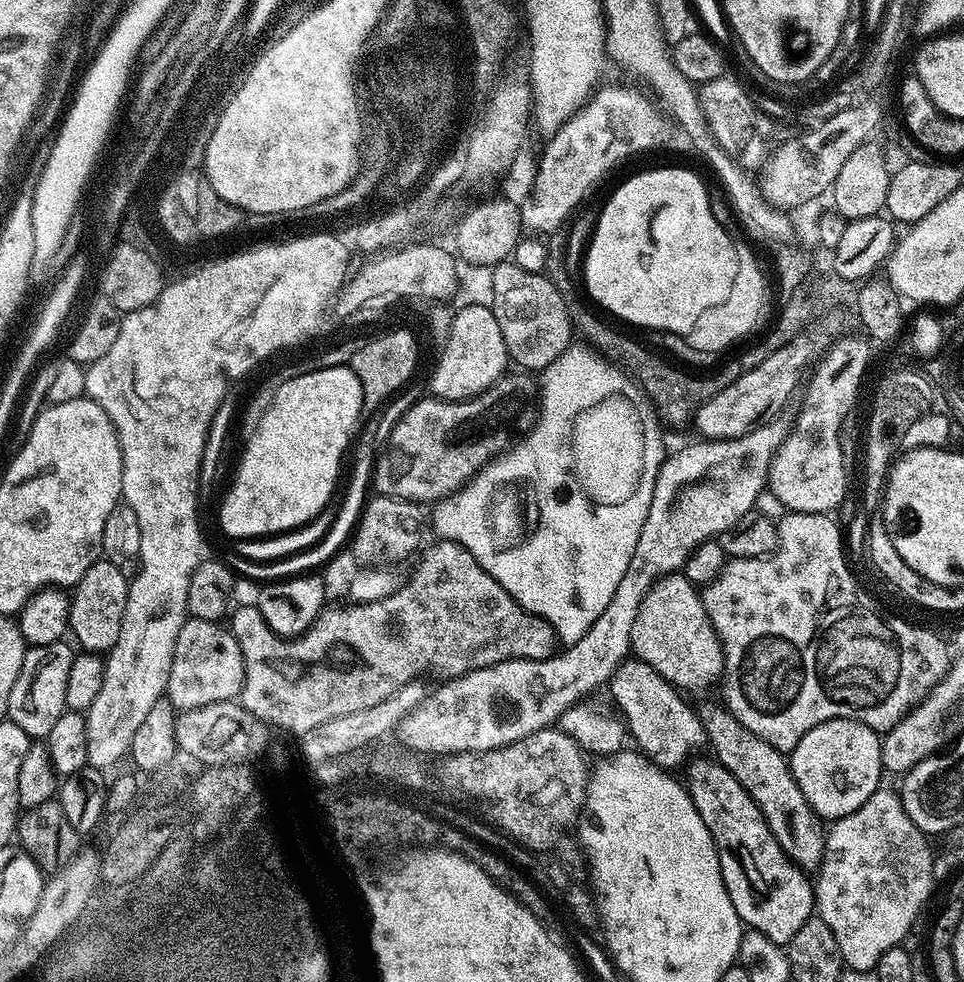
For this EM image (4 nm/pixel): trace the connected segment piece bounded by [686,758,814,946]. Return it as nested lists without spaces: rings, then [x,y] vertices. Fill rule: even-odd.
[[[715,758],[696,760],[688,768],[686,787],[698,814],[702,814],[702,822],[710,830],[720,855],[722,866],[722,882],[726,882],[726,890],[730,894],[730,902],[734,902],[734,910],[741,921],[749,929],[760,931],[770,940],[781,946],[787,946],[802,924],[814,915],[814,884],[809,873],[799,868],[782,850],[782,846],[774,838],[770,826],[764,821],[762,810],[746,794],[742,782],[723,768]]]

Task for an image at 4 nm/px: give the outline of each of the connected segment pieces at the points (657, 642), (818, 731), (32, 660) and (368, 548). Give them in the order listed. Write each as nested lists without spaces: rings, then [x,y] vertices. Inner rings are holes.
[[[667,574],[652,583],[652,588],[638,606],[638,618],[634,618],[631,651],[642,661],[649,663],[658,673],[679,690],[704,688],[717,683],[724,668],[724,651],[716,636],[714,626],[704,609],[704,602],[697,585],[684,574]]]
[[[827,720],[814,726],[794,746],[790,763],[794,782],[798,782],[808,805],[825,821],[841,820],[846,814],[854,814],[881,787],[880,772],[885,771],[882,736],[857,720]]]
[[[59,639],[53,644],[29,647],[22,658],[22,670],[18,670],[18,682],[14,682],[14,690],[10,690],[7,719],[22,726],[29,738],[47,738],[50,730],[54,730],[54,722],[58,722],[68,708],[66,681],[70,675],[74,648],[71,643],[64,643],[63,639]]]
[[[373,495],[364,505],[355,531],[350,537],[350,551],[361,566],[382,566],[404,560],[421,547],[420,527],[426,520],[420,517],[419,503],[395,500],[393,496]],[[420,544],[420,545],[419,545]],[[417,547],[417,548],[416,548]],[[416,548],[416,549],[415,549]]]

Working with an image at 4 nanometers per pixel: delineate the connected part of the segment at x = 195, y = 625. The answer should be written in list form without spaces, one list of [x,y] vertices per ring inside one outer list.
[[[191,618],[185,620],[174,646],[174,658],[166,689],[166,697],[173,707],[186,712],[208,703],[235,701],[243,685],[244,659],[231,630],[220,622]]]

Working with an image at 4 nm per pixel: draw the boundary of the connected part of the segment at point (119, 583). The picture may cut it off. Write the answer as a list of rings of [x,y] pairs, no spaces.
[[[101,558],[94,562],[94,566],[90,566],[90,570],[86,570],[86,574],[82,574],[82,578],[74,585],[74,591],[71,593],[70,603],[68,605],[68,626],[71,635],[76,635],[75,643],[79,645],[83,651],[93,654],[106,654],[114,646],[114,642],[118,642],[118,630],[122,630],[122,614],[126,610],[126,598],[128,597],[129,577],[124,577],[125,569],[119,564],[110,562],[105,558]]]

